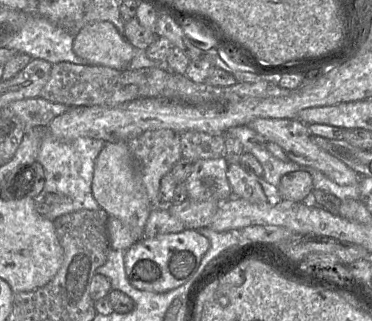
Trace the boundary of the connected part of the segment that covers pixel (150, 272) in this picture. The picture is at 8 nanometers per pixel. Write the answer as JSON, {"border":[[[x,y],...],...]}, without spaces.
{"border":[[[184,229],[179,233],[142,238],[125,251],[124,266],[129,283],[143,291],[163,293],[178,288],[195,273],[203,256],[210,247],[210,241],[194,229]]]}

